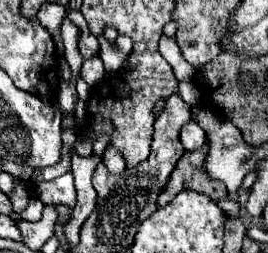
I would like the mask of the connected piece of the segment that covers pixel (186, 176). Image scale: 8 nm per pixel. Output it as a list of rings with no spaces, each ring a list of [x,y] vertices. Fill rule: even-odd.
[[[204,145],[204,149],[198,149],[190,155],[186,153],[182,155],[182,159],[178,161],[178,167],[170,175],[170,183],[164,187],[162,195],[158,195],[158,207],[164,207],[166,203],[170,203],[184,189],[204,193],[210,199],[222,199],[228,195],[222,183],[208,179],[208,175],[204,173],[206,151],[208,151],[208,145]]]

